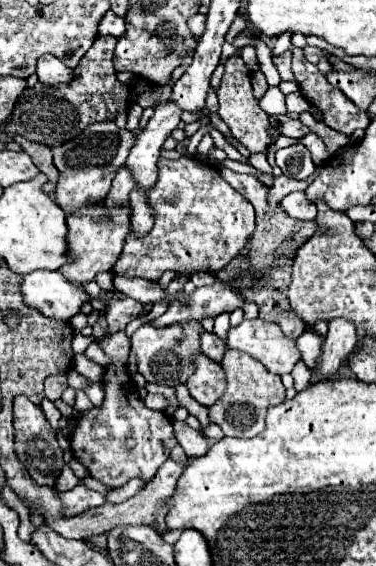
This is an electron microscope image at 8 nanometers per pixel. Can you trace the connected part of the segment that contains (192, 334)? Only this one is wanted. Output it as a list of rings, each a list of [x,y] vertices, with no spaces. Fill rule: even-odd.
[[[199,321],[177,323],[177,325],[163,327],[163,329],[141,325],[131,337],[131,351],[137,357],[137,371],[149,383],[165,383],[169,387],[177,383],[185,383],[185,377],[193,373],[193,367],[189,365],[189,353],[199,351],[199,333],[201,333]]]

